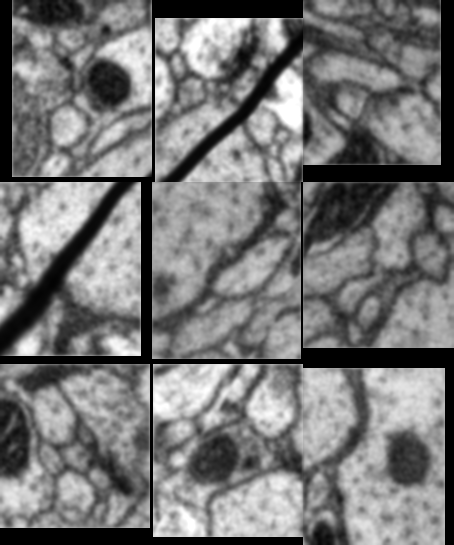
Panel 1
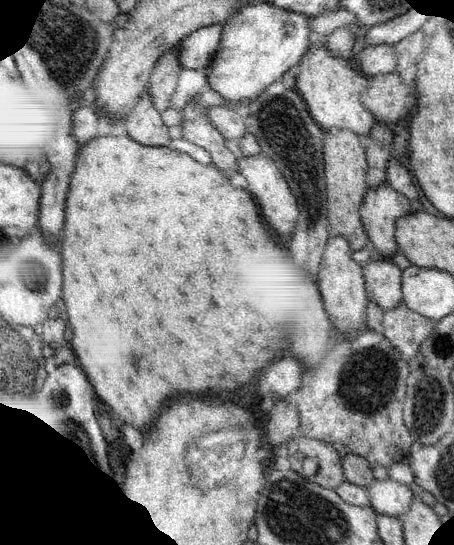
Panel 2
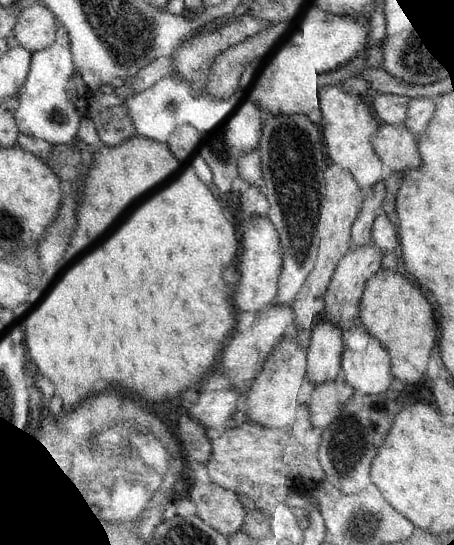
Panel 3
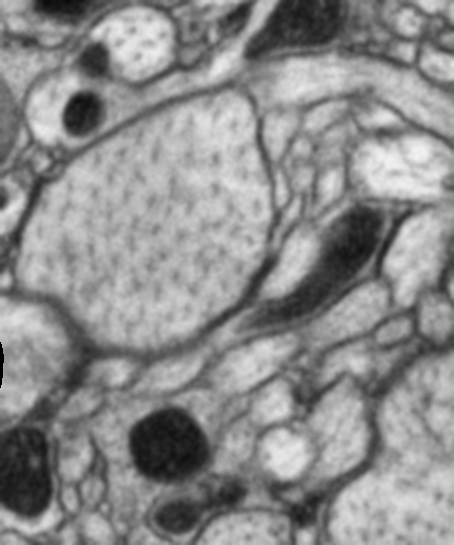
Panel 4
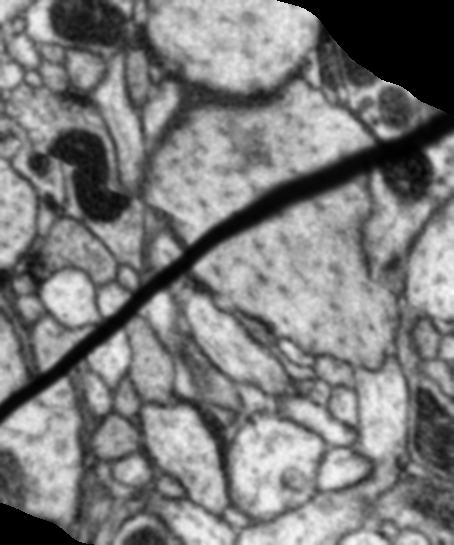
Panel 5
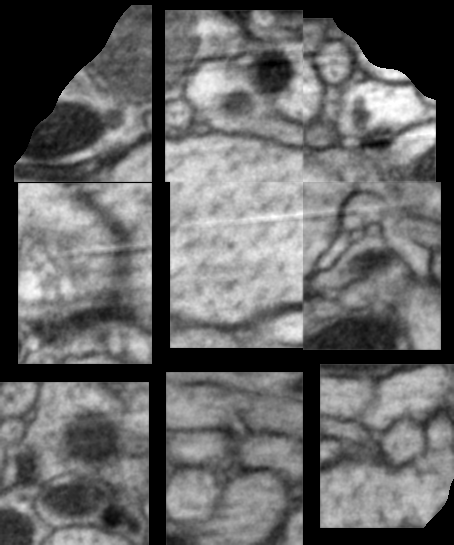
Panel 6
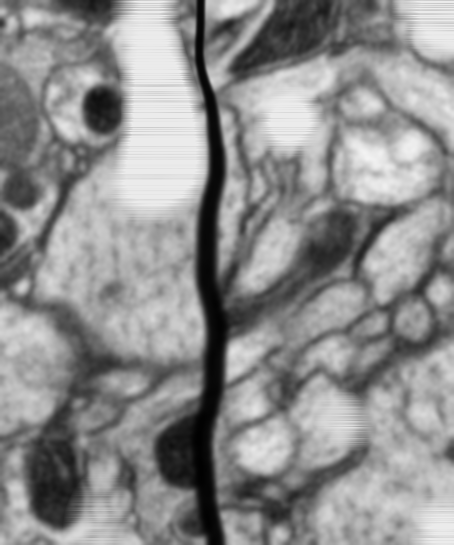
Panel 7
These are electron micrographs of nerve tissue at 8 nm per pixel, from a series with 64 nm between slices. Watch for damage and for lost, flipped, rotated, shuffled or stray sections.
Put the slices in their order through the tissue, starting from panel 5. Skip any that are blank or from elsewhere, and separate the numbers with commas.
5, 7, 4, 2, 6, 3, 1

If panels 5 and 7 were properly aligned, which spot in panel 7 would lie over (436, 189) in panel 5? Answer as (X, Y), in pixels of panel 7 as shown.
(112, 78)

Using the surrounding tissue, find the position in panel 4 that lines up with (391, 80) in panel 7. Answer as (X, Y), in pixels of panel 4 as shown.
(399, 94)

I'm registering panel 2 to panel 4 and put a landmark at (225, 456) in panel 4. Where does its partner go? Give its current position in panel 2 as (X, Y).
(407, 333)

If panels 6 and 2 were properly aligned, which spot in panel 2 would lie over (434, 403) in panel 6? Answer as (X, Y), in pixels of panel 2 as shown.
(340, 74)

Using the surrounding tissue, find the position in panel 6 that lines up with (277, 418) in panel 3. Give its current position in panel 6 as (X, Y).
(124, 419)

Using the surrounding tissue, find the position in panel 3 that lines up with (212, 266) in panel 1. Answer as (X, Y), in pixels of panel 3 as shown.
(221, 291)

